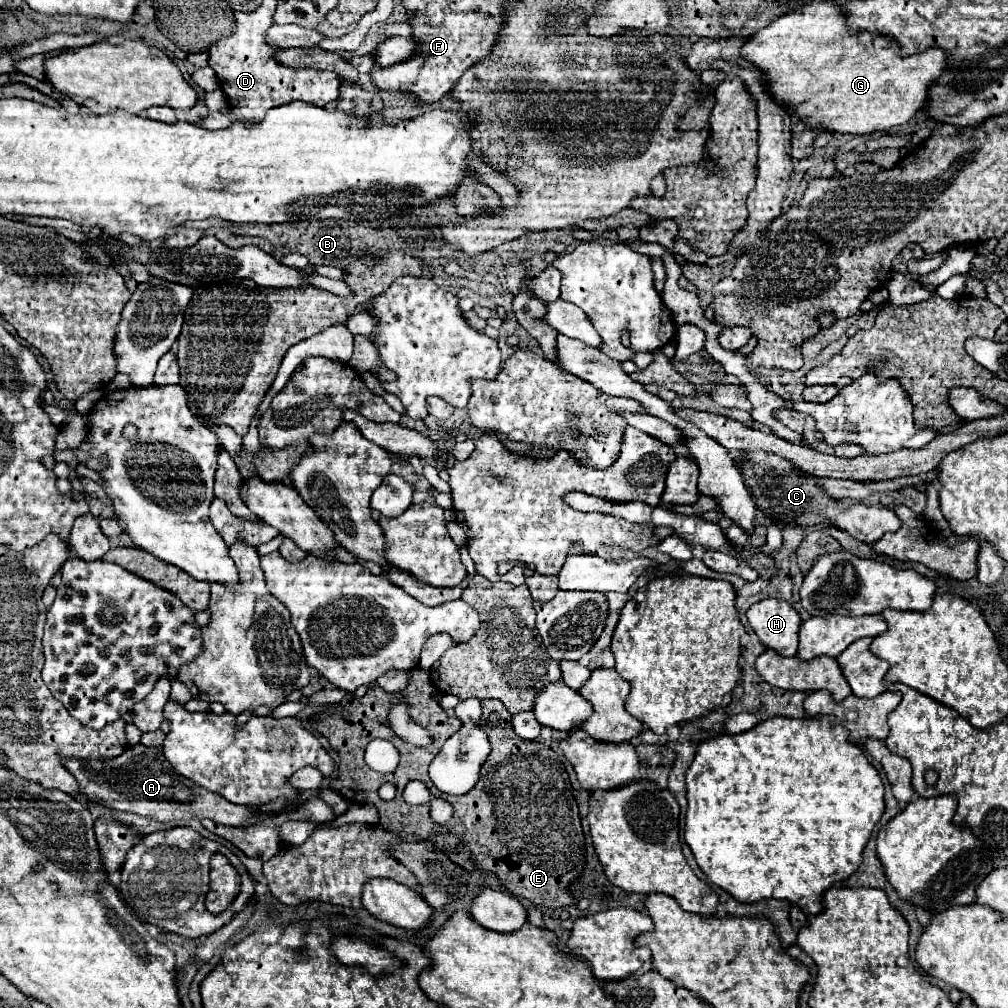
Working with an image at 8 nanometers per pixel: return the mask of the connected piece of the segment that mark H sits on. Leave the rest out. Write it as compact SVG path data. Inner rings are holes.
M763 599L747 609L747 621L767 649L783 657L797 653L797 631L801 625L799 613L787 601Z

